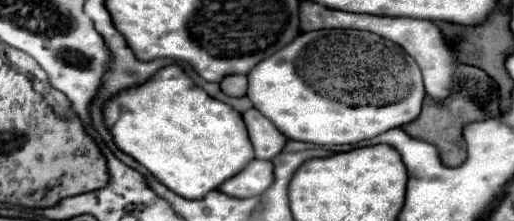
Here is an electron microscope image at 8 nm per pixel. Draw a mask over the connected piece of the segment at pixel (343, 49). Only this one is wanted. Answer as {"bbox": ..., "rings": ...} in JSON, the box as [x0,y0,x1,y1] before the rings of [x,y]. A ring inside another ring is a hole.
{"bbox":[248,29,424,145],"rings":[[[322,29],[298,35],[288,47],[282,47],[258,63],[248,73],[248,99],[262,115],[268,115],[288,139],[316,145],[354,145],[414,121],[422,109],[424,83],[416,61],[396,43],[370,31]]]}

